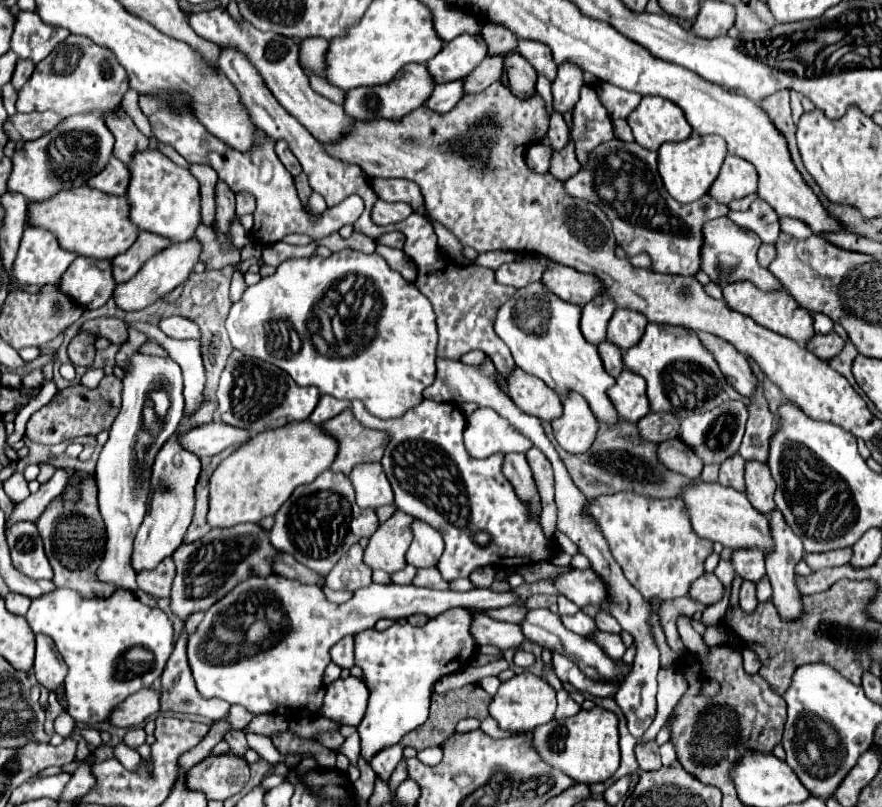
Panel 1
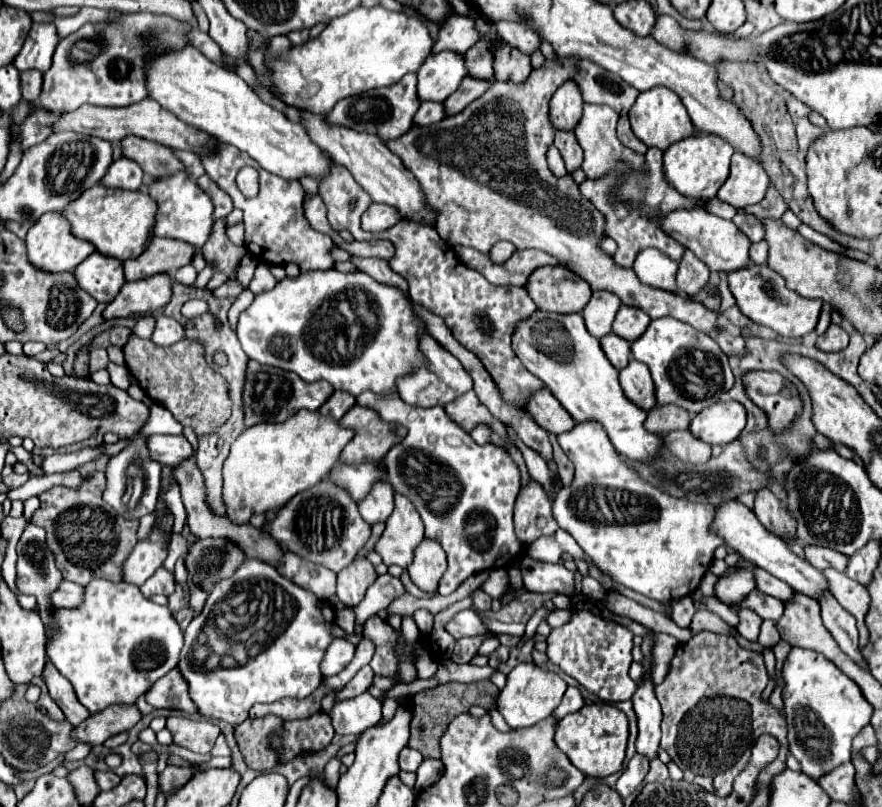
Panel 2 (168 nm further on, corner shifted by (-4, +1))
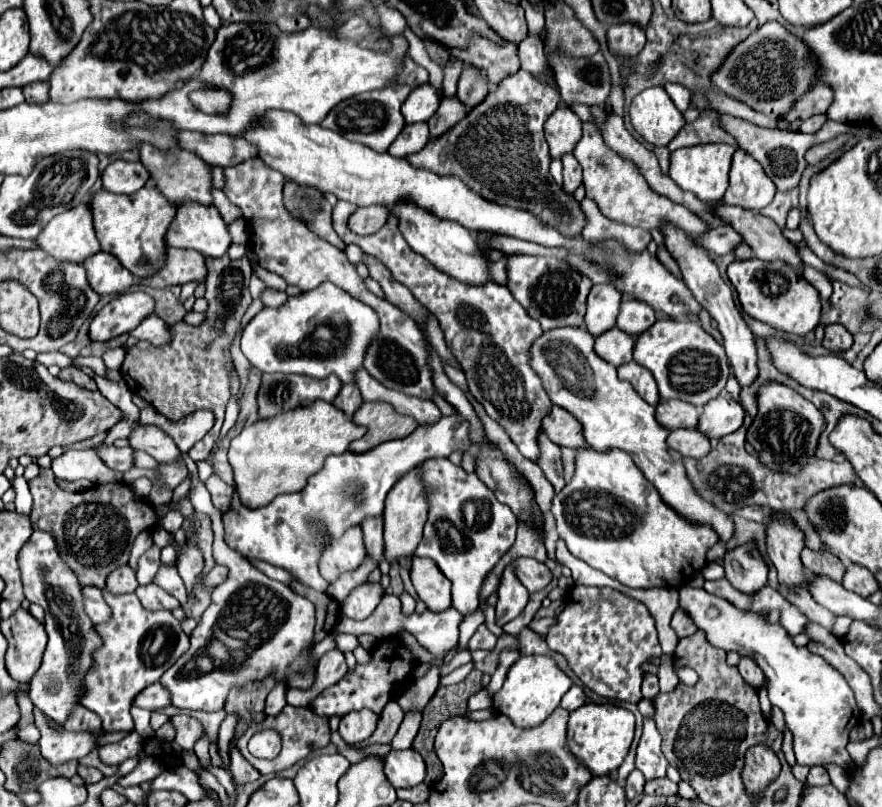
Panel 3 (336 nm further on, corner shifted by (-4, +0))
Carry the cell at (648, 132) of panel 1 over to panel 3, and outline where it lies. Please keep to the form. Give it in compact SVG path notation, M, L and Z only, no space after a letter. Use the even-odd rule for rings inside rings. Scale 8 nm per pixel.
M655 86L637 94L629 108L631 124L653 146L667 146L685 126L683 114L671 104L665 88Z

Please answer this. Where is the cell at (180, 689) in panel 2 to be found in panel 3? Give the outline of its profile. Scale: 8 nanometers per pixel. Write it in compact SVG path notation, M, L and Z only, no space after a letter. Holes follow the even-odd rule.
M149 684L147 688L143 688L143 692L139 692L133 700L133 706L137 708L145 708L145 710L163 710L167 706L171 706L171 702L167 700L167 692L165 688L161 688L161 684Z

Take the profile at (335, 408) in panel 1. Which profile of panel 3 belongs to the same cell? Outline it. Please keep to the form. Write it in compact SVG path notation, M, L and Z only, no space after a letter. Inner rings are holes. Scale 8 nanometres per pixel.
M343 384L341 392L337 394L333 404L339 410L343 410L347 416L353 416L357 412L357 408L363 404L363 398L361 398L361 392L359 392L357 384Z

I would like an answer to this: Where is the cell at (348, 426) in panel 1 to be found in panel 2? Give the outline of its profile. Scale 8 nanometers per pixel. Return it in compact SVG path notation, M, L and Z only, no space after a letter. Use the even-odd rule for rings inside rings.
M351 407L343 419L339 421L343 427L355 431L355 437L341 451L339 463L359 465L359 463L377 463L387 451L403 439L407 429L399 423L383 423L373 409L367 407Z

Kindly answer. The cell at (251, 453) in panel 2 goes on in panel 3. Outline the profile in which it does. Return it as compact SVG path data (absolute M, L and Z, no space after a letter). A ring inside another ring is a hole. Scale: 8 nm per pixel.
M323 400L257 420L243 428L243 432L231 440L229 448L229 462L233 466L239 498L249 508L259 508L279 494L299 492L303 484L307 484L307 476L315 474L327 456L343 454L349 444L365 432L367 428L357 426L339 408Z

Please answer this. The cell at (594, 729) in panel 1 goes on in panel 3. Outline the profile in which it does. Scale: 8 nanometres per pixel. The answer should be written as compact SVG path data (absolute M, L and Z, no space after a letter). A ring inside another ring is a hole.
M589 702L571 712L567 728L567 746L577 758L581 758L587 764L593 776L609 774L611 770L617 770L625 760L629 746L633 742L633 730L635 730L635 718L629 710L613 704Z

